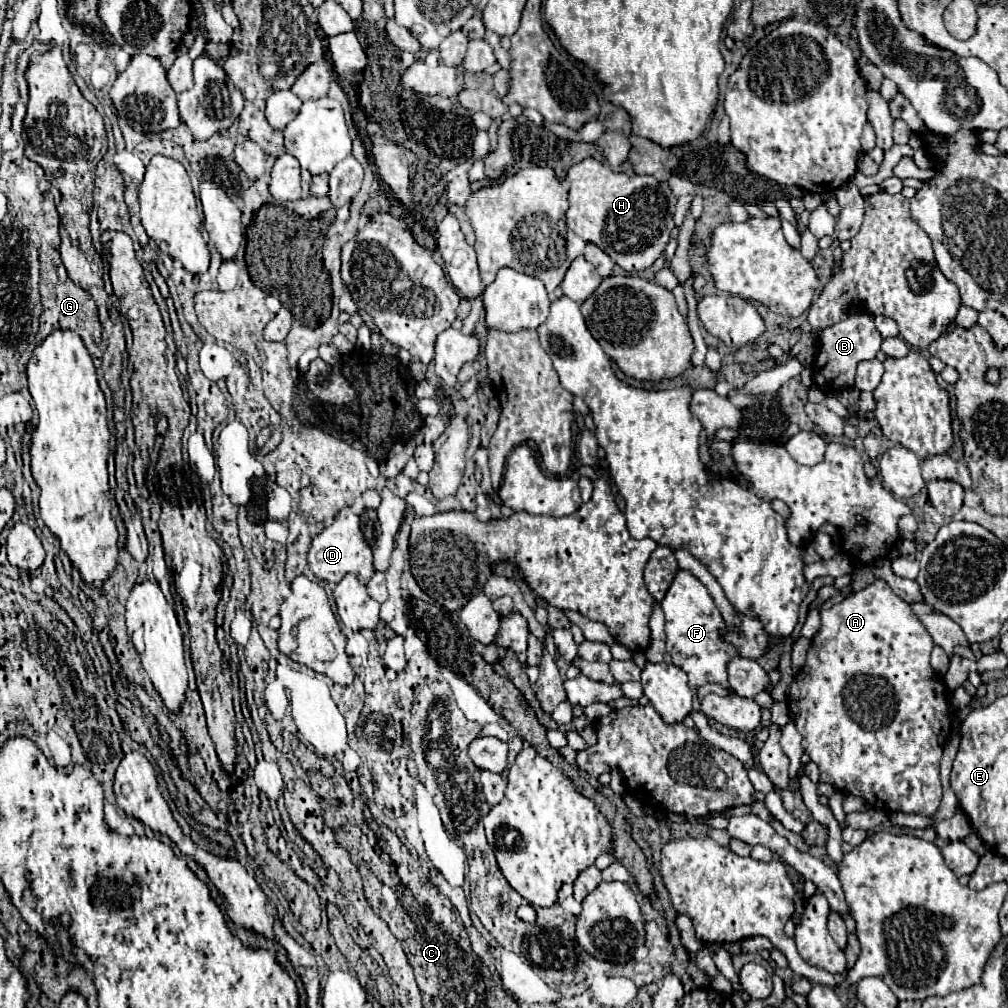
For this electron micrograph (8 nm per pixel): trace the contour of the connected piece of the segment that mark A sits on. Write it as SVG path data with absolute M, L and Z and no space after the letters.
M875 580L861 592L845 598L843 602L827 608L821 612L821 626L811 640L811 648L807 650L807 662L803 670L795 676L791 690L789 690L789 712L793 722L803 736L803 750L809 758L819 766L821 782L835 786L841 794L861 796L869 806L889 810L889 812L905 812L905 814L923 814L933 818L941 806L941 780L939 780L939 762L943 756L943 742L951 732L951 696L945 680L937 676L929 664L929 656L933 650L933 638L925 630L925 626L917 620L911 606L901 600L893 590L887 586L885 580Z

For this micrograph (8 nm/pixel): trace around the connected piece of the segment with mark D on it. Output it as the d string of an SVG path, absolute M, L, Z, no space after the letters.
M343 508L337 514L337 520L311 540L307 558L309 558L311 572L323 582L337 584L337 582L341 582L341 578L345 574L355 574L361 584L367 584L371 580L371 576L375 574L371 548L363 536L363 530L361 530L361 518L357 514L353 514L351 508Z

